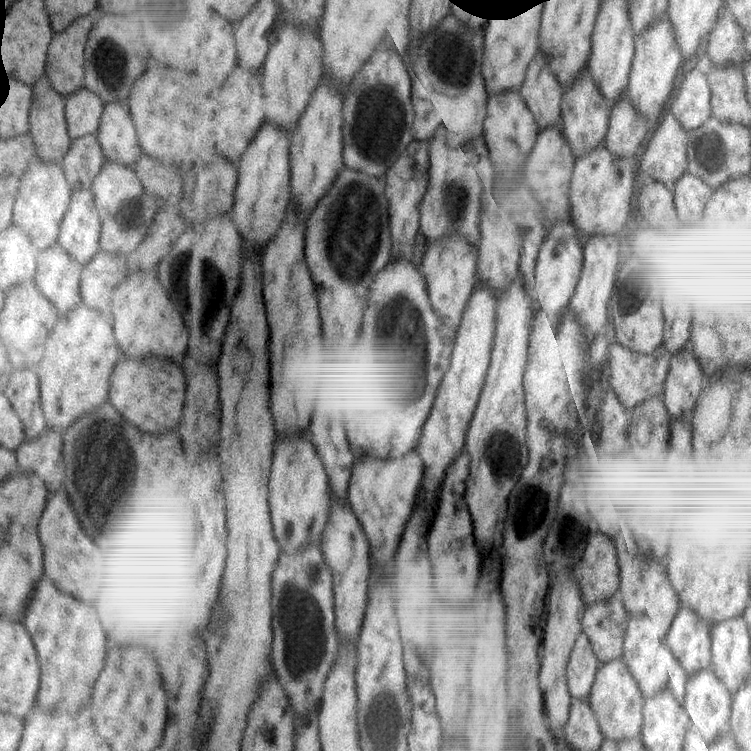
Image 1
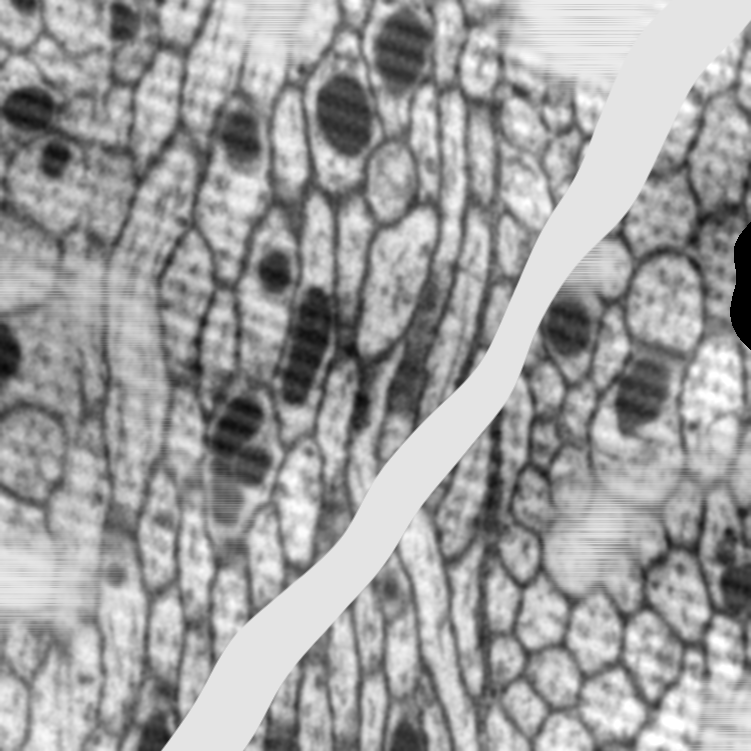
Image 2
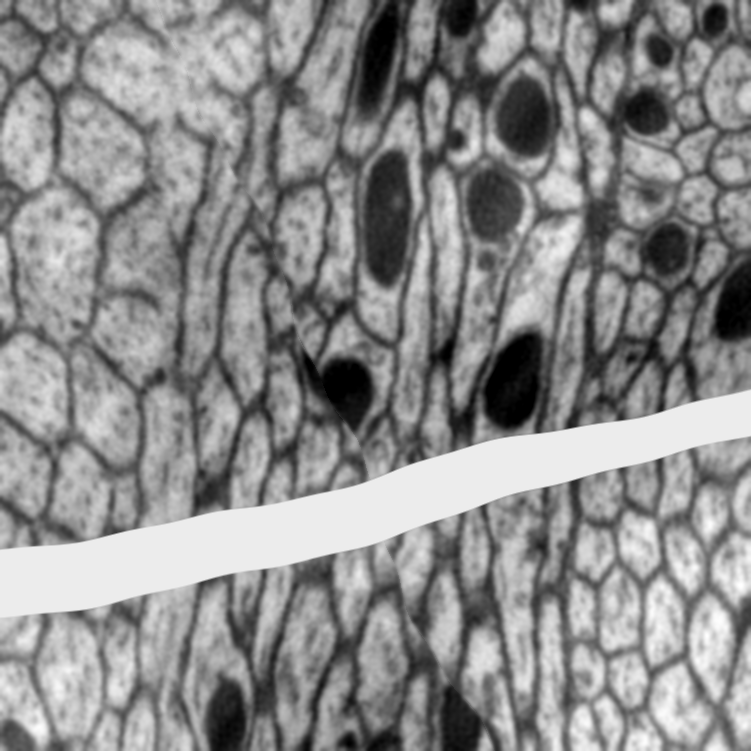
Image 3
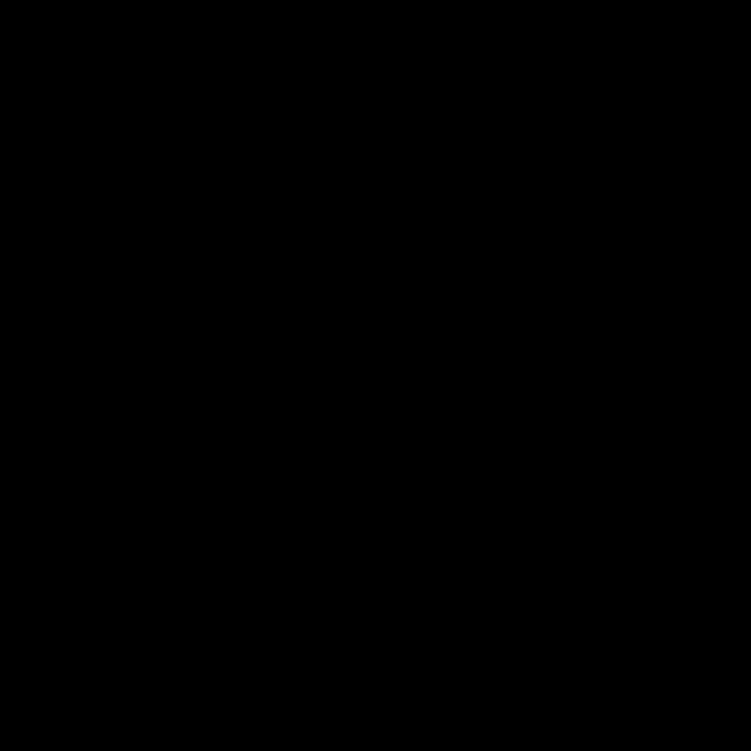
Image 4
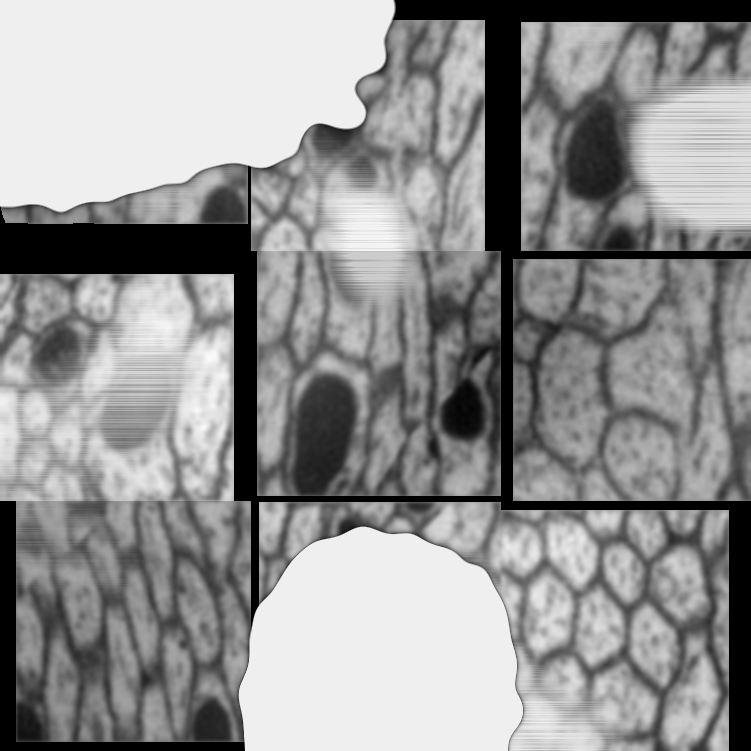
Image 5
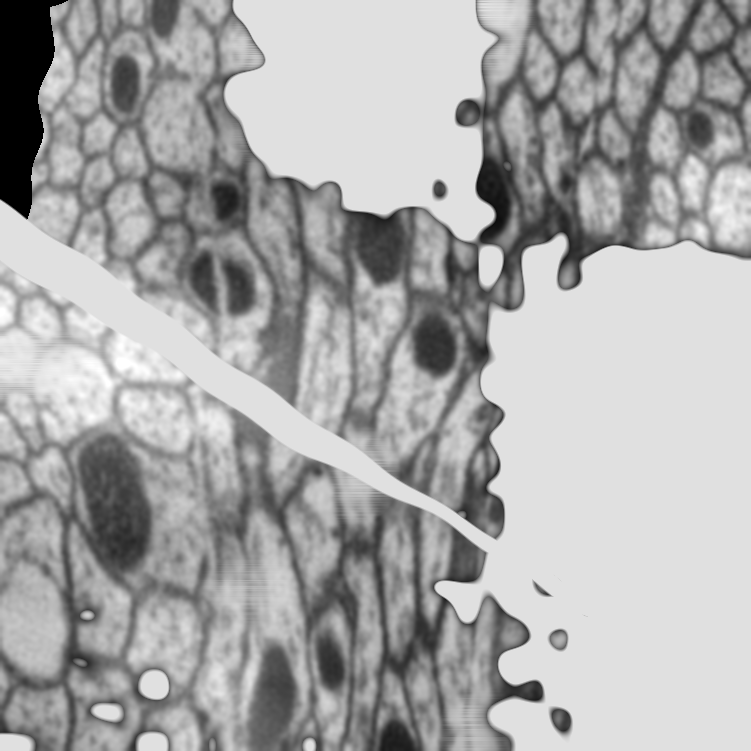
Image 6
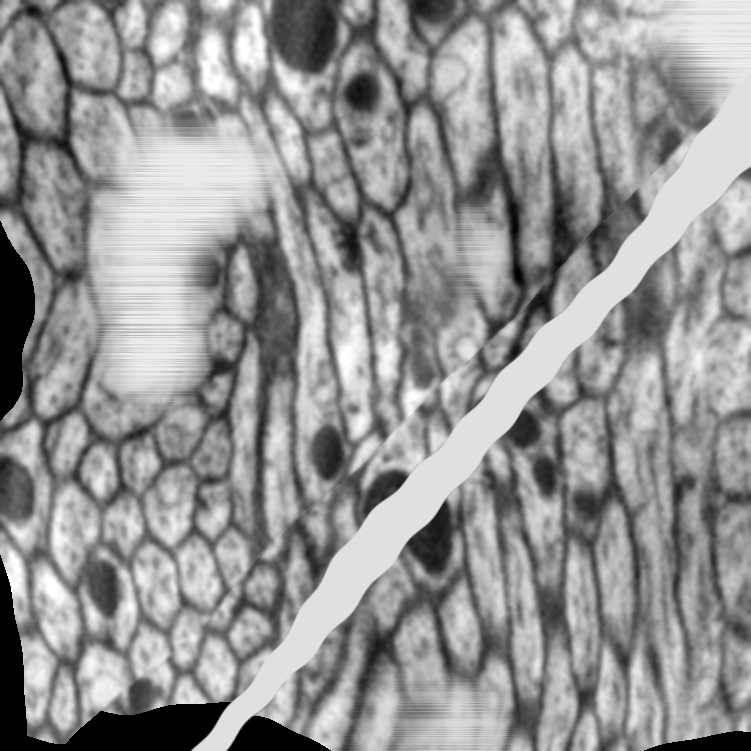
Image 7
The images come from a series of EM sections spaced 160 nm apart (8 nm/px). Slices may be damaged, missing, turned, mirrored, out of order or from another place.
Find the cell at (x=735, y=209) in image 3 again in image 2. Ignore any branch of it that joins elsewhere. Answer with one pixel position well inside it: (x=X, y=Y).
(x=665, y=310)

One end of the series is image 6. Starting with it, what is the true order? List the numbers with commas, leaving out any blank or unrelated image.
6, 1, 7, 2, 5, 3

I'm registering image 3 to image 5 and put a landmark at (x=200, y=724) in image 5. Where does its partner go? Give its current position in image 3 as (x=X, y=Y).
(x=447, y=699)

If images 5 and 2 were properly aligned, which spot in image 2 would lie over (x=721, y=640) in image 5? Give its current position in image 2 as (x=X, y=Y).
(x=717, y=626)

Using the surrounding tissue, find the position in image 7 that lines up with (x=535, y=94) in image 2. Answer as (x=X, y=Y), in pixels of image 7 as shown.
(x=158, y=40)

